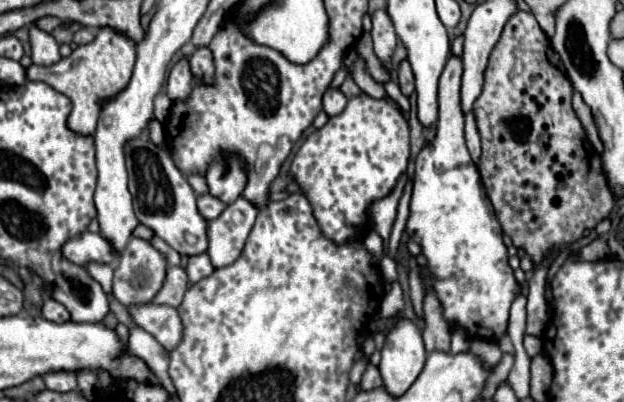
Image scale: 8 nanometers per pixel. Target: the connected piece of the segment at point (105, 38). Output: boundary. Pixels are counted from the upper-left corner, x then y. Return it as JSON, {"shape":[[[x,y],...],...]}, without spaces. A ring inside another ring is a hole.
{"shape":[[[101,28],[91,44],[77,46],[69,58],[61,58],[57,64],[49,68],[31,64],[29,68],[25,68],[25,74],[27,74],[27,80],[47,82],[57,92],[65,94],[73,104],[73,110],[67,118],[69,130],[89,136],[89,134],[95,134],[97,130],[99,114],[103,108],[101,104],[105,100],[113,100],[119,92],[127,88],[133,66],[135,66],[135,44],[127,40],[127,36],[117,34],[111,28]]]}

